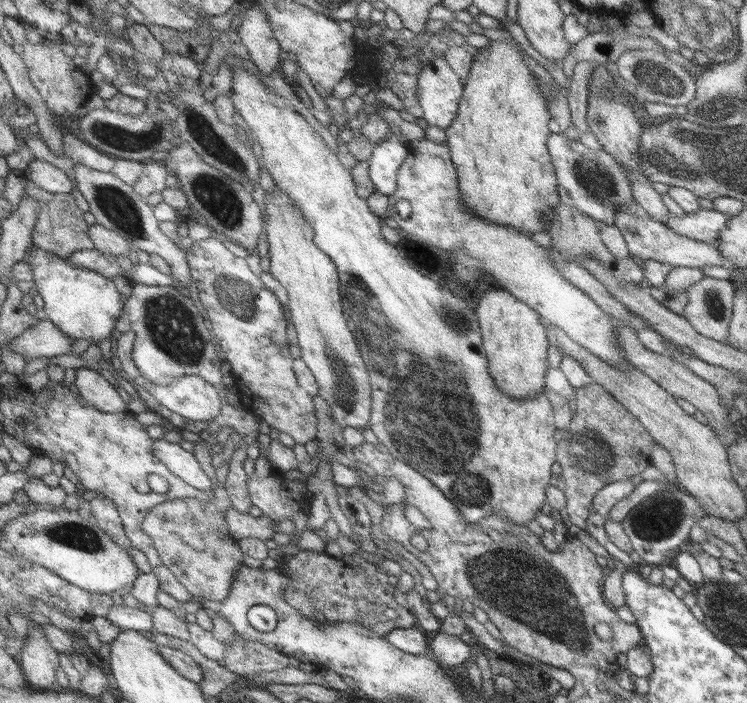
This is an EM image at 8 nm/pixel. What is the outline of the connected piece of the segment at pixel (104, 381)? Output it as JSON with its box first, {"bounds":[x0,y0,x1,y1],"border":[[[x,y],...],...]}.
{"bounds":[76,366,128,412],"border":[[[86,366],[80,368],[77,371],[76,386],[79,394],[104,412],[128,411],[128,403],[120,396],[116,382],[100,370],[92,370]]]}

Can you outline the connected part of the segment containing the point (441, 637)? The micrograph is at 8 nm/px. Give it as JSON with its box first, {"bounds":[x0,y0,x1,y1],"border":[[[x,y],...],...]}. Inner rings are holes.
{"bounds":[429,633,476,671],"border":[[[438,633],[432,640],[430,648],[432,650],[429,651],[429,654],[436,656],[440,665],[444,665],[453,671],[457,670],[460,664],[476,651],[475,647],[462,641],[460,637],[445,633]]]}

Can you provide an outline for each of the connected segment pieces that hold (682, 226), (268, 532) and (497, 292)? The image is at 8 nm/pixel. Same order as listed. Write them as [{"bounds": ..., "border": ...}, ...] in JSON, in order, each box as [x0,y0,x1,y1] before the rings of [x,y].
[{"bounds":[663,208,730,245],"border":[[[698,208],[694,212],[686,212],[684,216],[668,214],[668,218],[663,224],[668,225],[679,235],[704,244],[716,245],[718,232],[726,226],[730,217],[730,215],[722,214],[714,209]]]},{"bounds":[227,508,276,540],"border":[[[234,508],[227,513],[228,527],[231,534],[238,540],[246,538],[256,538],[261,540],[271,540],[276,534],[274,530],[275,521],[268,516],[254,518],[250,514],[237,512]]]},{"bounds":[475,289,549,399],"border":[[[488,289],[477,304],[475,313],[479,317],[488,371],[498,390],[510,399],[528,399],[546,391],[549,342],[539,314],[503,289]]]}]

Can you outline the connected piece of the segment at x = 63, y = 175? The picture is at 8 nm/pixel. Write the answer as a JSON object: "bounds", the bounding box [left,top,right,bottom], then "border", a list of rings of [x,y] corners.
{"bounds":[26,159,76,194],"border":[[[35,159],[26,170],[27,178],[36,181],[36,184],[52,193],[70,194],[76,190],[74,179],[68,173],[54,166],[50,162]]]}

